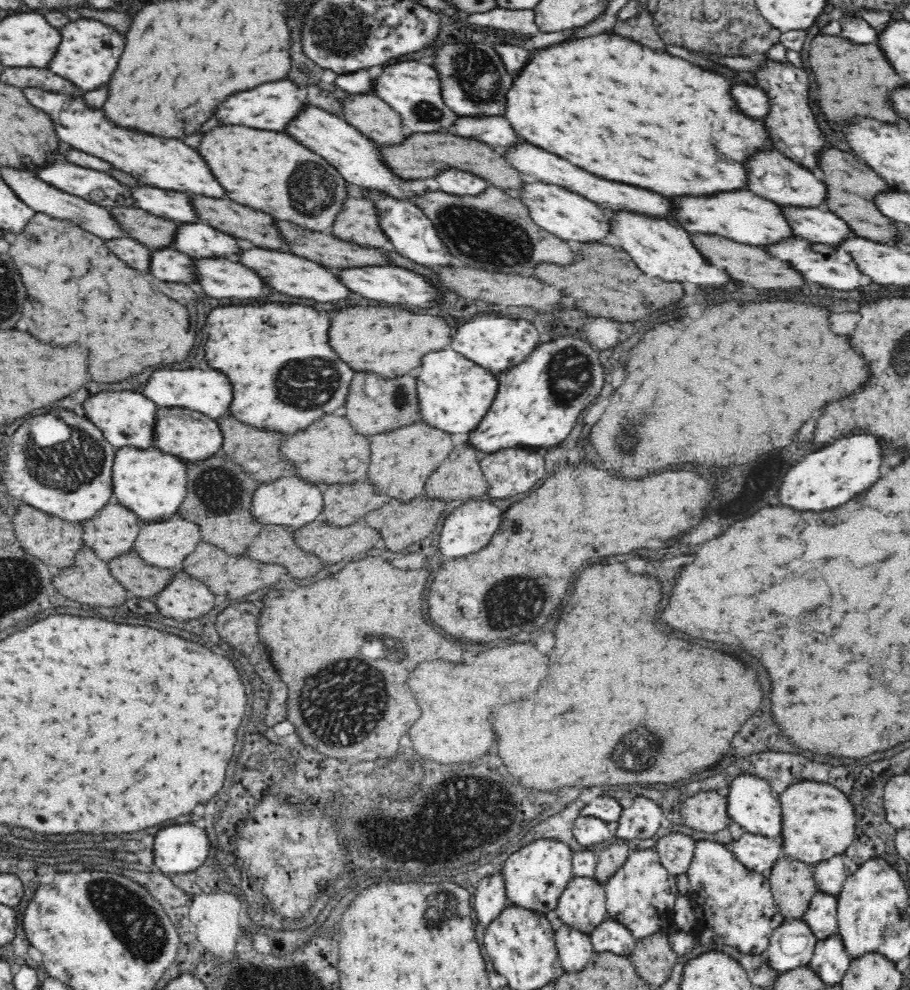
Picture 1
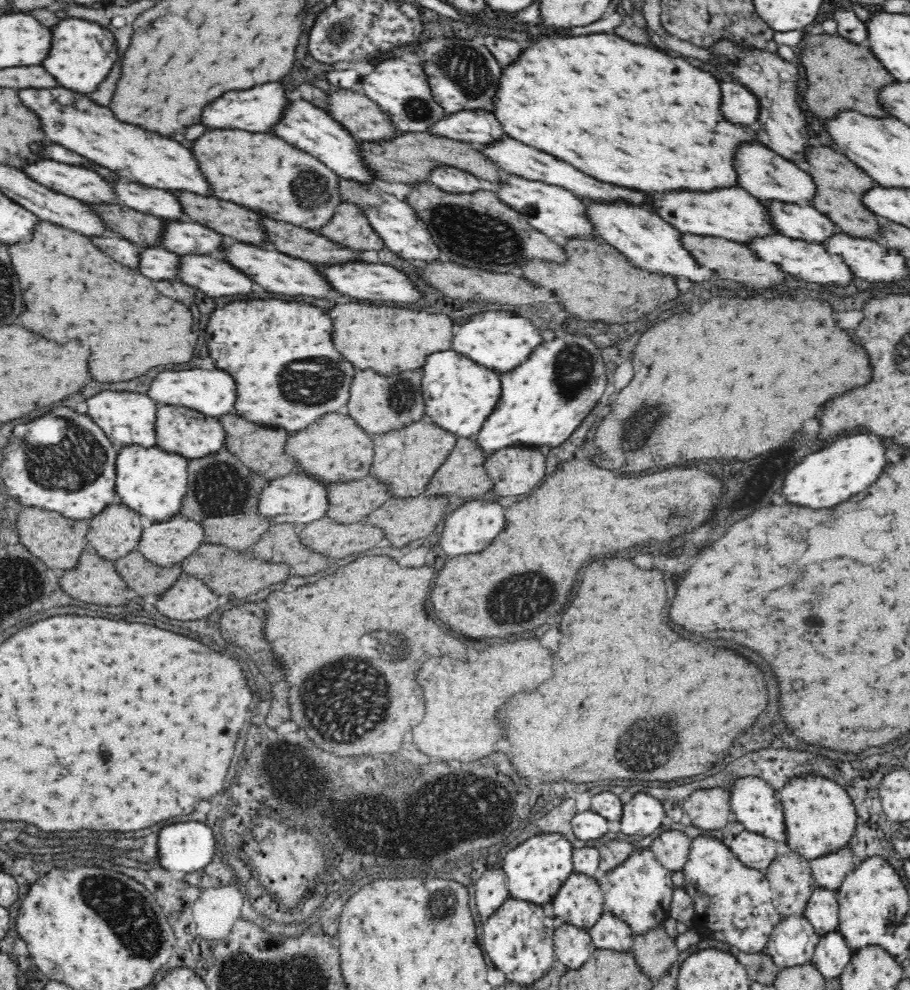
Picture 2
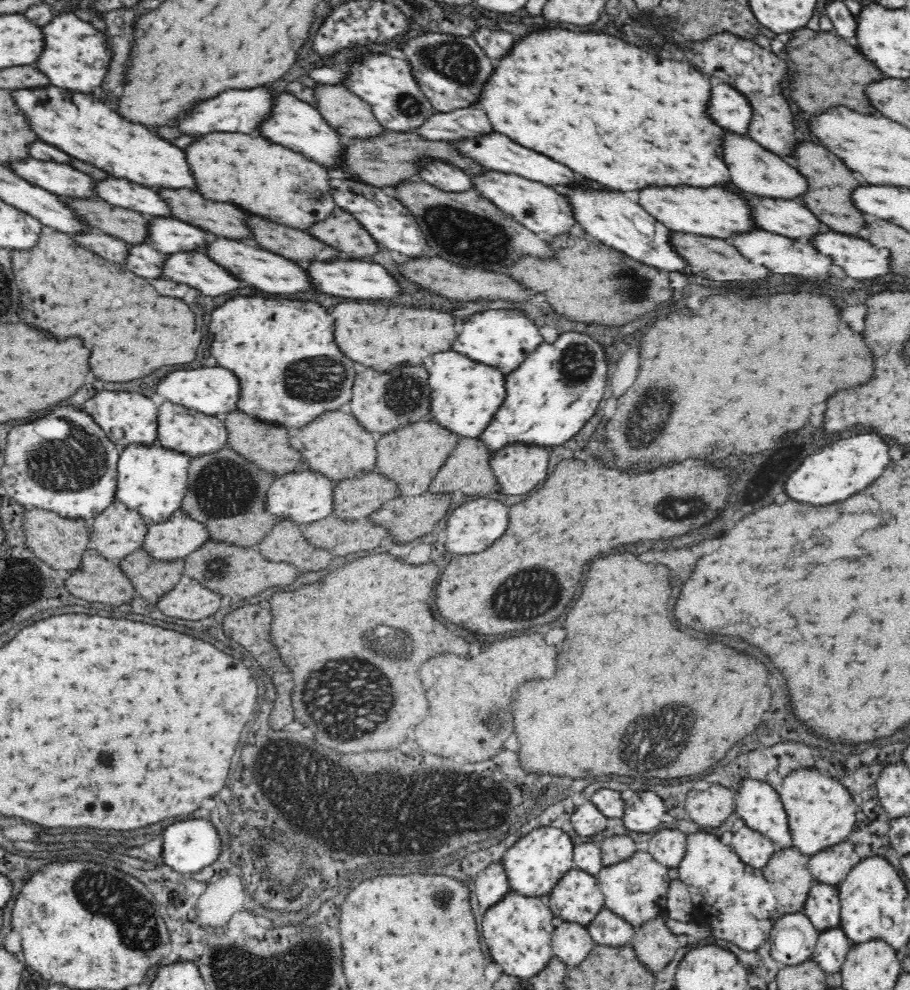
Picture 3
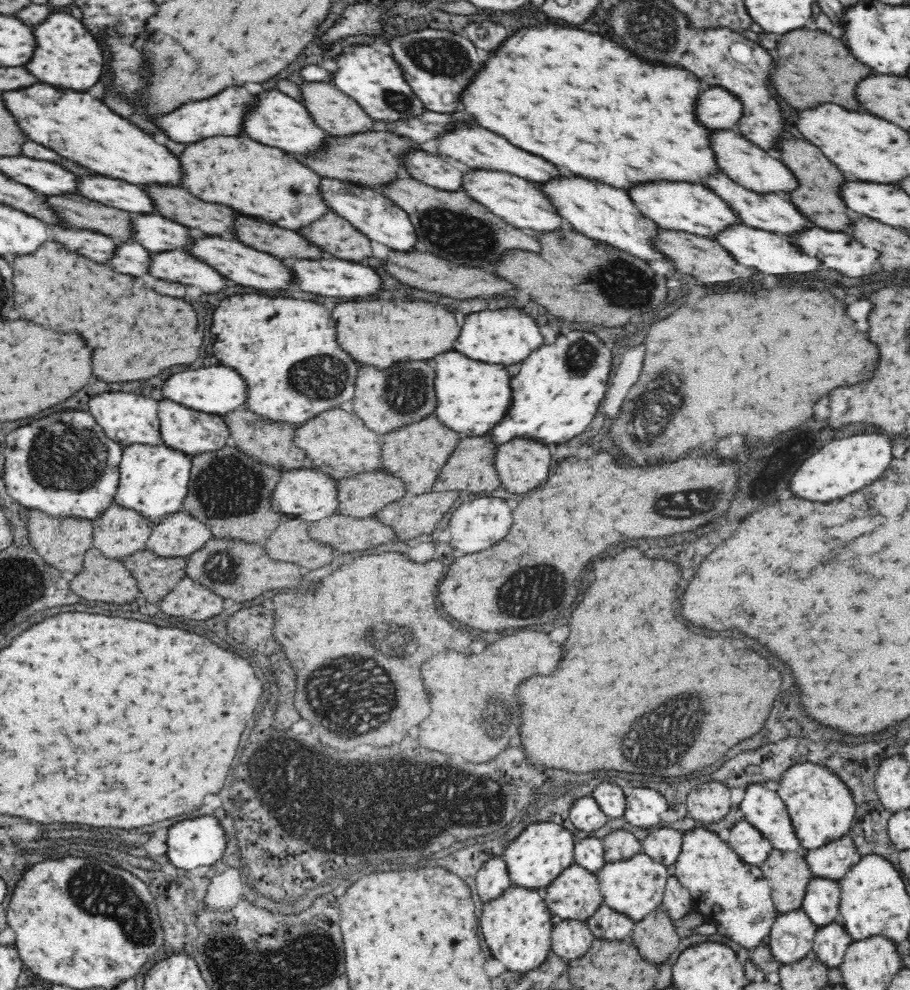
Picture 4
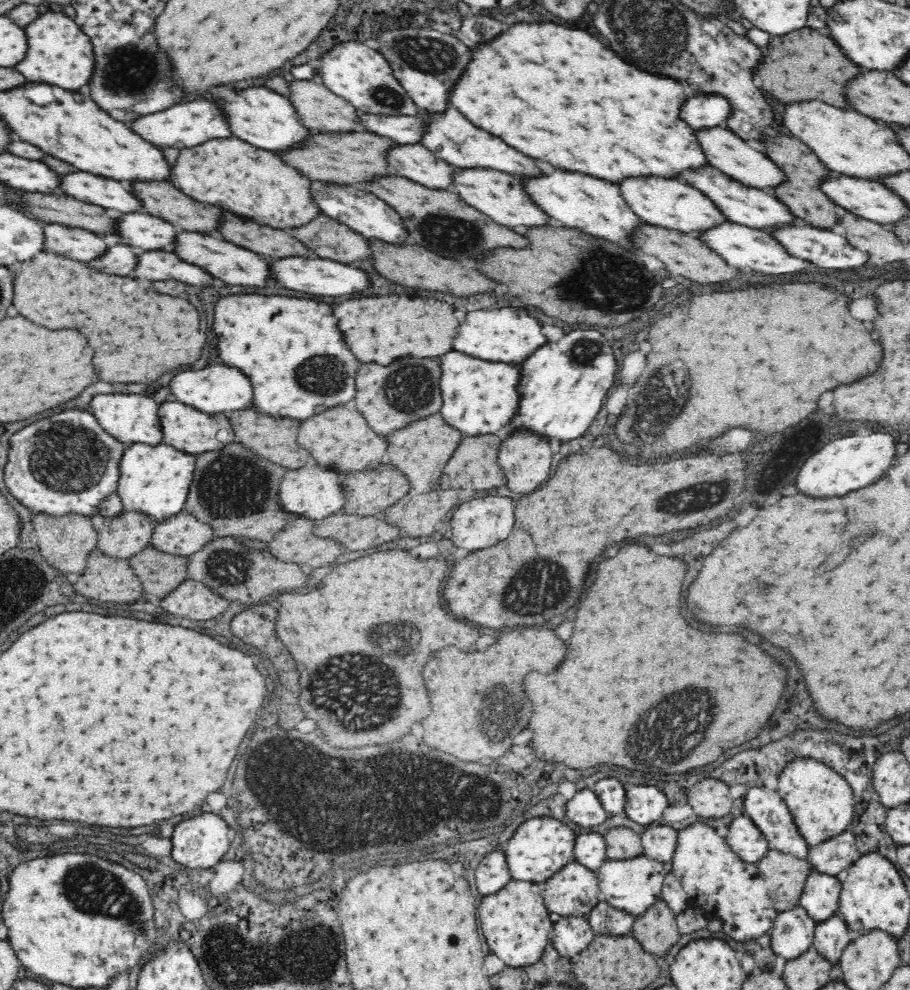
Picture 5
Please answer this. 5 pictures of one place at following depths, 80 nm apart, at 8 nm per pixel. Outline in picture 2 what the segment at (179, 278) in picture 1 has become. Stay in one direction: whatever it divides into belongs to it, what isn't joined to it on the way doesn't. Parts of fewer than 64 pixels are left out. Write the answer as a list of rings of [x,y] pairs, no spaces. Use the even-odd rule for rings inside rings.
[[[162,246],[148,247],[142,252],[140,272],[152,280],[178,280],[182,255]]]

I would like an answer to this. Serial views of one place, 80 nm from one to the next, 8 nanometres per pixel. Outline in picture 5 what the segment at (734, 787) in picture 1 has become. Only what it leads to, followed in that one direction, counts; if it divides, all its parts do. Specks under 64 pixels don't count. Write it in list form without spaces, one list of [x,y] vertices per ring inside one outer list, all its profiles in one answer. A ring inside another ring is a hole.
[[[757,784],[749,786],[742,799],[744,801],[743,815],[750,819],[754,826],[764,835],[764,838],[768,841],[769,850],[792,854],[802,859],[807,858],[806,853],[809,847],[805,840],[802,840],[798,829],[794,828],[790,810],[777,791],[770,790],[762,784]]]

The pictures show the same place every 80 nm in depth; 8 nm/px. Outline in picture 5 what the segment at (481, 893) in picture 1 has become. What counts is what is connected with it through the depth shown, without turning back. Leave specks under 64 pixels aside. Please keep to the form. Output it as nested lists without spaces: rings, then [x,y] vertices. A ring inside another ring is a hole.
[[[503,852],[488,854],[476,870],[476,884],[481,898],[500,893],[511,881],[509,866]]]

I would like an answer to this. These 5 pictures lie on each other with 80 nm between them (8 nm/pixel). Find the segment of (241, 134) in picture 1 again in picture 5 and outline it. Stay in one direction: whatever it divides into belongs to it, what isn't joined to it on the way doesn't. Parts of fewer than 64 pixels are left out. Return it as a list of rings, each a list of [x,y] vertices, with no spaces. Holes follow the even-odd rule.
[[[216,138],[194,148],[184,148],[176,160],[172,182],[188,196],[194,196],[194,200],[224,206],[282,230],[300,228],[320,214],[312,198],[312,180],[304,172],[290,166],[280,154],[252,146],[240,138]]]

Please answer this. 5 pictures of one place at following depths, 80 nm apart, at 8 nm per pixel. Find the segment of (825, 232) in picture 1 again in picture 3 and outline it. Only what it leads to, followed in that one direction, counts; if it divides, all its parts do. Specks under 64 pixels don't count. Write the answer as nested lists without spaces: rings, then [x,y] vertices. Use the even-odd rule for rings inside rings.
[[[752,198],[758,208],[758,222],[764,230],[788,238],[816,238],[830,230],[829,226],[814,215],[814,211],[800,201],[778,198]]]

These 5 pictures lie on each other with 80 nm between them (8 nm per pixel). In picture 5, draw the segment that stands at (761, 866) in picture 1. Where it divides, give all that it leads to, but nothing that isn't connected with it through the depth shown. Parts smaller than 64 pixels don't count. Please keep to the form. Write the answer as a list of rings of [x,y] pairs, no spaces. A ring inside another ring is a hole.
[[[745,815],[732,820],[725,841],[732,851],[747,863],[760,862],[769,850],[764,835]]]

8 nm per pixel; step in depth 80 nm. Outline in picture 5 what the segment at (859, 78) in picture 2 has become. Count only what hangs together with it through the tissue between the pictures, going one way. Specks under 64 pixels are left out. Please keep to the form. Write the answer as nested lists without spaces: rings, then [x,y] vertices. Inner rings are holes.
[[[796,30],[785,35],[772,35],[767,48],[760,49],[765,53],[765,60],[756,68],[756,76],[766,93],[786,104],[806,102],[810,94],[814,100],[840,108],[852,108],[853,104],[846,98],[846,84],[860,74],[860,66],[852,64],[852,60],[830,36],[810,30],[810,34],[802,38],[802,32]]]

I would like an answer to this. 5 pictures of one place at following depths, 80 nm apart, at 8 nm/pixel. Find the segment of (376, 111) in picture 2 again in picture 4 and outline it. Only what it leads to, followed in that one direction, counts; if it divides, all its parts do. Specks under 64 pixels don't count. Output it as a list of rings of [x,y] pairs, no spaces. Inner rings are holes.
[[[307,82],[302,84],[304,91],[304,103],[310,109],[312,116],[316,118],[316,123],[322,126],[322,129],[331,136],[354,136],[366,132],[377,130],[376,121],[366,113],[358,101],[342,91],[336,85],[326,82]]]

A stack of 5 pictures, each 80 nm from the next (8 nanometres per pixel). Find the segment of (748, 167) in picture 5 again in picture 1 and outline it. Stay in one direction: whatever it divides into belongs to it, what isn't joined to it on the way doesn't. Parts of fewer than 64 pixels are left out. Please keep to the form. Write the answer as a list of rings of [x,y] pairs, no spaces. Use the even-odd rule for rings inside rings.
[[[772,152],[770,156],[758,156],[758,160],[754,160],[754,184],[750,184],[750,190],[786,207],[820,209],[826,207],[828,200],[826,183],[810,169],[798,166],[780,152]]]

